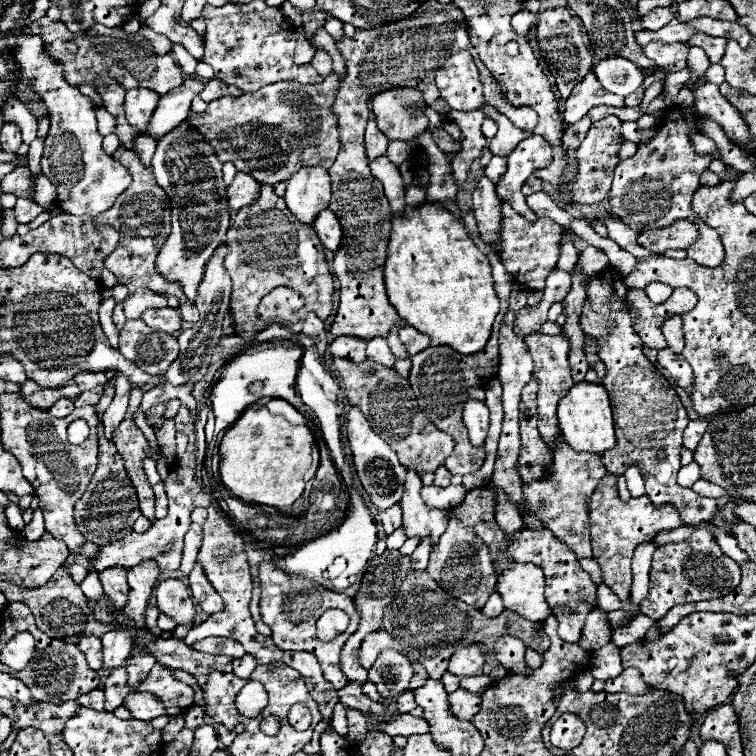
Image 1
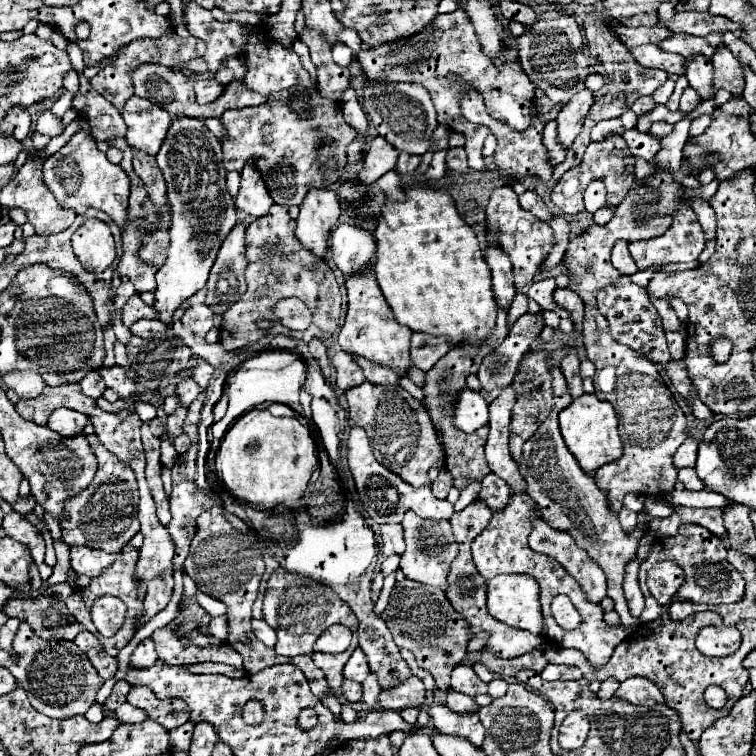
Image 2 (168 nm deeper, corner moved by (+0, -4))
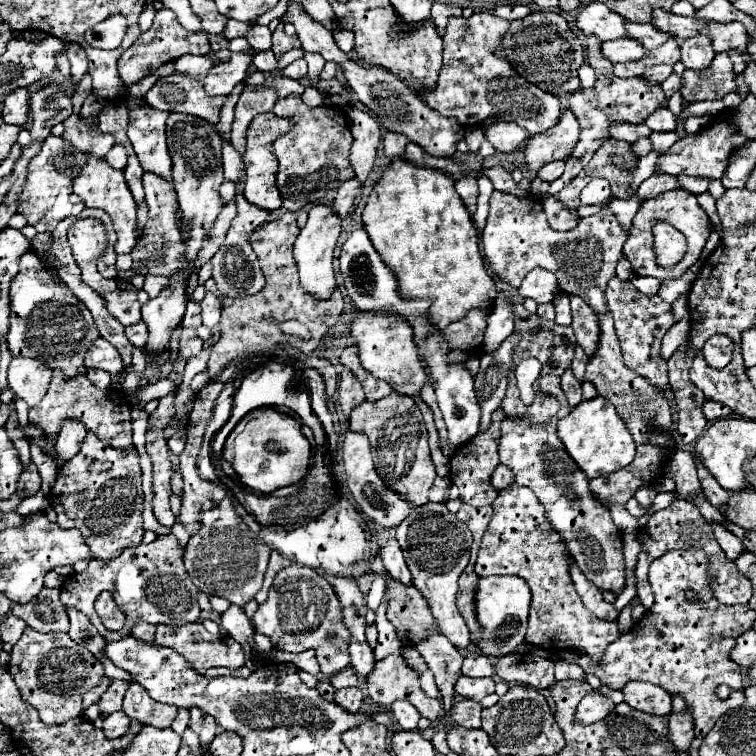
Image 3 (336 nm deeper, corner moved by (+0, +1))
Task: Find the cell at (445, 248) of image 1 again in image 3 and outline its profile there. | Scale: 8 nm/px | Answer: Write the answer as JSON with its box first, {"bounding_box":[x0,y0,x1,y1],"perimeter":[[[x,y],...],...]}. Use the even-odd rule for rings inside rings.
{"bounding_box":[363,157,495,329],"perimeter":[[[403,157],[391,159],[367,199],[363,209],[363,225],[377,253],[395,271],[401,295],[411,299],[425,297],[433,301],[431,319],[439,329],[445,329],[449,323],[463,319],[471,309],[491,309],[495,303],[495,281],[485,269],[483,257],[479,253],[477,229],[473,227],[471,215],[455,191],[455,179],[451,175],[431,167],[413,165]]]}

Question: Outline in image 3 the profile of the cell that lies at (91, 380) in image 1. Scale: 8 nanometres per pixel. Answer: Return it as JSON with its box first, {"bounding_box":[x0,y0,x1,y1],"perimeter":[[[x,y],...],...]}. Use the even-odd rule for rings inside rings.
{"bounding_box":[87,369,111,389],"perimeter":[[[89,369],[87,377],[99,389],[107,389],[111,385],[111,375],[107,371],[101,371],[101,369]]]}

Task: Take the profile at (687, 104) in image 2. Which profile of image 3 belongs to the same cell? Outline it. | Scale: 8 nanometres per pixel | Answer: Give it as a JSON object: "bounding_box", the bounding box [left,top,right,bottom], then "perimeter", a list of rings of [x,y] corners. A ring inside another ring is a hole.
{"bounding_box":[681,53,735,103],"perimeter":[[[717,53],[713,63],[703,71],[687,69],[681,79],[681,95],[691,103],[723,99],[727,93],[735,91],[735,73],[729,55],[723,53]]]}

